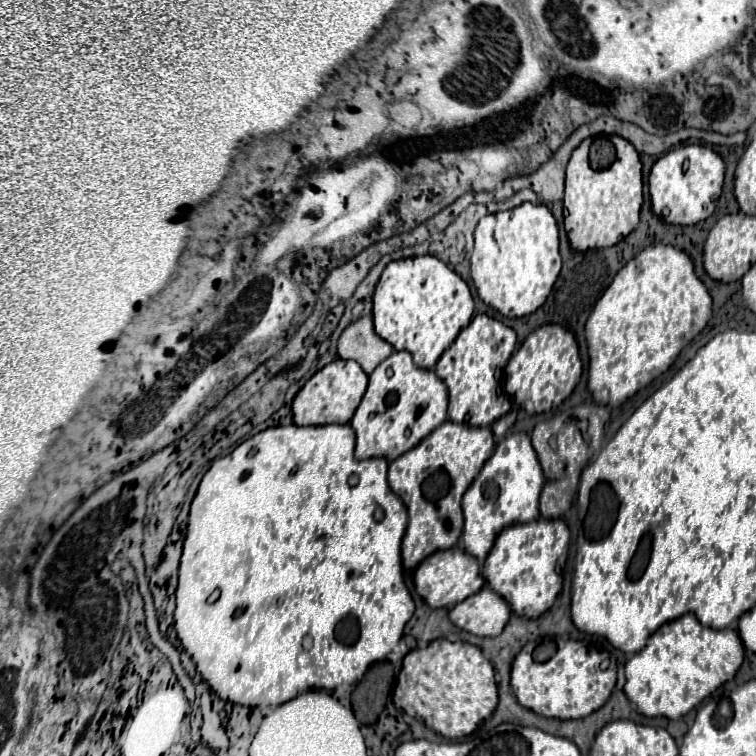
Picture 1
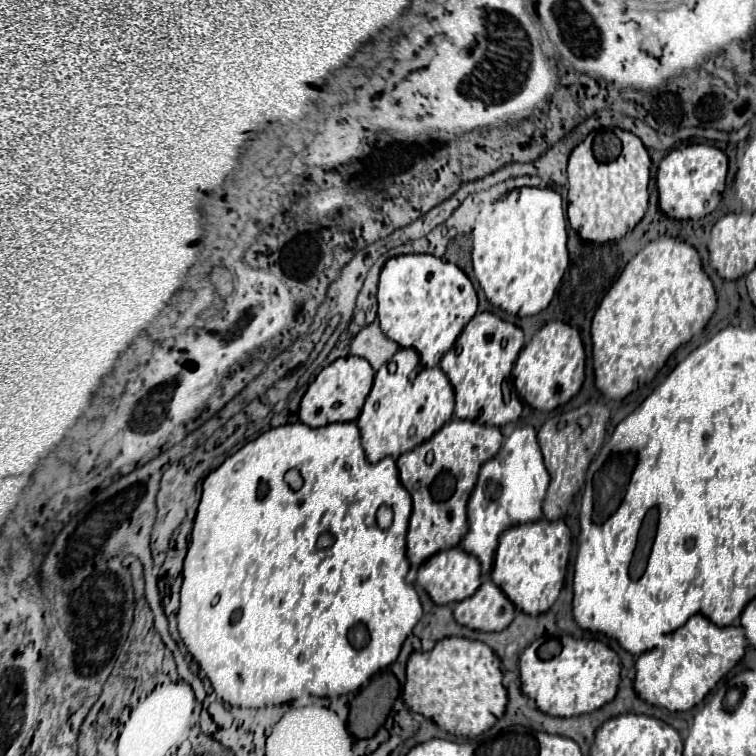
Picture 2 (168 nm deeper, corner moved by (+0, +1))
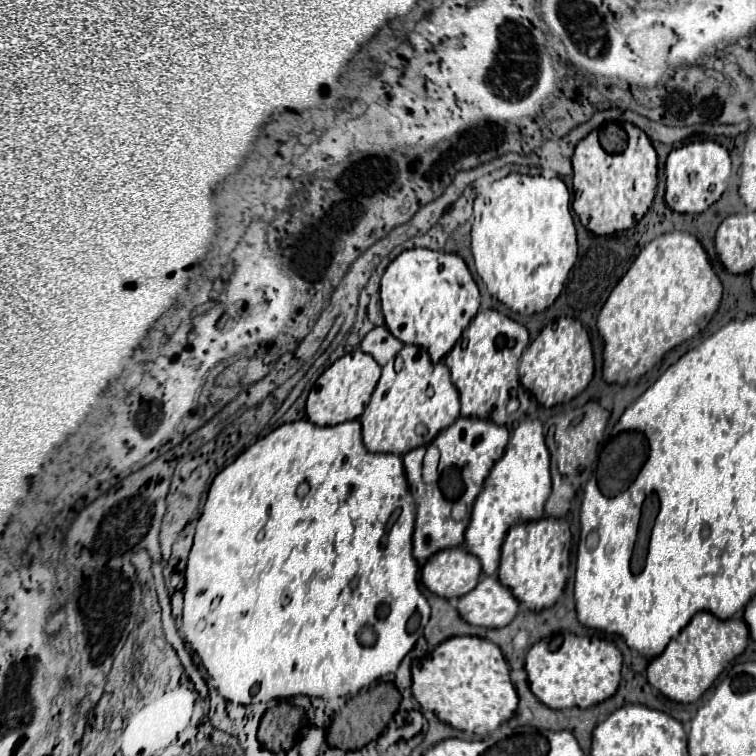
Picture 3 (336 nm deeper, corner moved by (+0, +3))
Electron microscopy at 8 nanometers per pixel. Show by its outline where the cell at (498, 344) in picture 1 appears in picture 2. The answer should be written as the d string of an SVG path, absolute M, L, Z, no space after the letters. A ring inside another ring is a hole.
M479 313L463 329L453 349L443 357L441 369L455 389L455 415L483 425L503 427L517 421L521 415L521 401L503 395L503 381L509 379L519 351L523 349L523 331L493 313Z

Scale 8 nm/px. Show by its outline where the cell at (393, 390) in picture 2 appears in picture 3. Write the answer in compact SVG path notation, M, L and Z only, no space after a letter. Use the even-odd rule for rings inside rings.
M405 345L399 357L403 359L403 367L395 371L393 361L383 367L371 401L361 415L363 443L371 453L403 455L415 447L429 445L459 417L459 393L451 383L447 365L433 363L427 351L417 345Z

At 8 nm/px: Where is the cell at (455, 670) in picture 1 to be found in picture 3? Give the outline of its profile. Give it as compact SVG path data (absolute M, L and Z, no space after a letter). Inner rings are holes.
M471 635L449 637L429 655L421 659L413 659L411 675L413 675L413 687L411 687L413 697L417 699L421 709L435 713L443 723L449 723L451 727L465 731L465 733L475 733L475 735L491 733L501 723L509 721L517 709L517 691L509 679L505 657L495 643L483 637L471 637Z

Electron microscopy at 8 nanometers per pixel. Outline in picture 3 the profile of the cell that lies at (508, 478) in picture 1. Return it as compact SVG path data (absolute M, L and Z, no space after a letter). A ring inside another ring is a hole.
M527 419L513 431L503 457L491 467L489 475L485 477L483 491L475 499L471 523L465 531L467 551L479 557L485 577L495 575L499 567L501 543L509 527L523 521L541 519L549 493L551 493L549 451L543 437L543 425L537 419Z

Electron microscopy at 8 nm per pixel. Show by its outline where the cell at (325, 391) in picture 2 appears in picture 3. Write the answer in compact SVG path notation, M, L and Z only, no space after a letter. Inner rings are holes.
M353 351L337 359L331 367L323 371L323 375L315 383L315 391L309 391L307 397L307 419L315 425L337 425L343 421L353 421L359 419L365 405L369 403L369 397L379 381L381 367L377 361L363 351Z

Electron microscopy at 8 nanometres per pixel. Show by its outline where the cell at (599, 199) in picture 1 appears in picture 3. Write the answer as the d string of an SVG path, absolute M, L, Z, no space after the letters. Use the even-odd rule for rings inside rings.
M625 123L625 141L625 149L611 155L599 145L599 131L591 131L573 153L573 211L583 227L595 235L611 235L633 227L647 213L655 195L657 155L649 137Z

